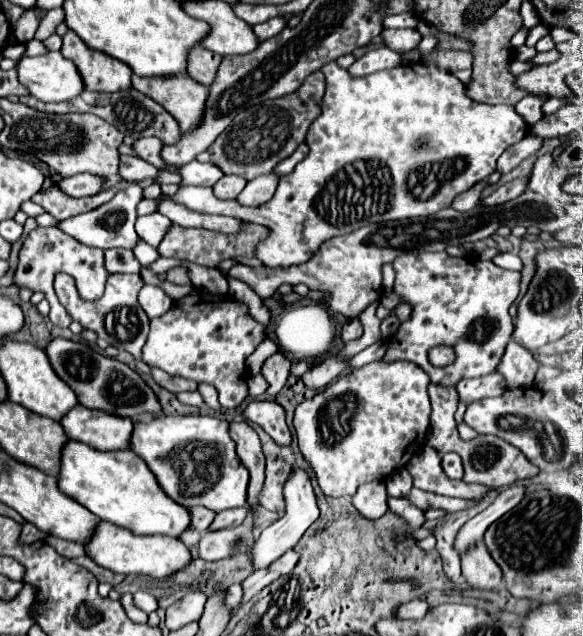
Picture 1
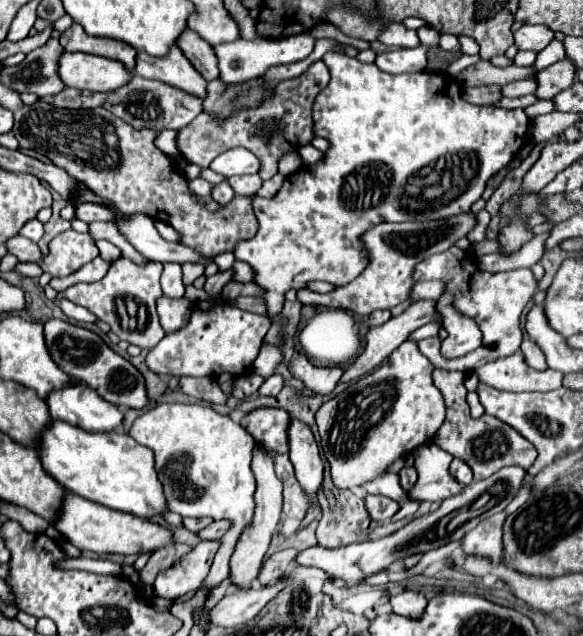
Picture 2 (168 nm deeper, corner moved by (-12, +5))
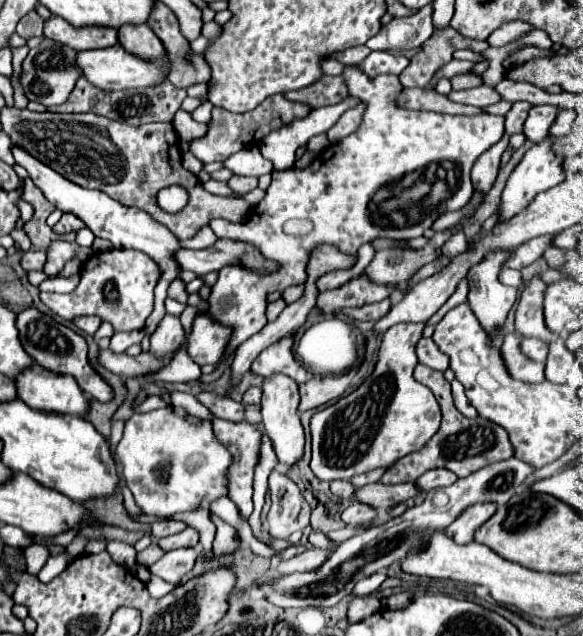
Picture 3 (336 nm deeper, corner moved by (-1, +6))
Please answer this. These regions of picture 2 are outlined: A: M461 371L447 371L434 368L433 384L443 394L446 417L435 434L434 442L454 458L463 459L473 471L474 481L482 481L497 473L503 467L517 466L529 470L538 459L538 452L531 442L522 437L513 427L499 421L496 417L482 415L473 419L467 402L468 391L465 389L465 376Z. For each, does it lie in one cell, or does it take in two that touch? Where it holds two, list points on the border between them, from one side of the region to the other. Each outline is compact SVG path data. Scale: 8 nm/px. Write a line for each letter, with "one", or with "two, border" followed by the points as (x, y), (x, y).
A: one

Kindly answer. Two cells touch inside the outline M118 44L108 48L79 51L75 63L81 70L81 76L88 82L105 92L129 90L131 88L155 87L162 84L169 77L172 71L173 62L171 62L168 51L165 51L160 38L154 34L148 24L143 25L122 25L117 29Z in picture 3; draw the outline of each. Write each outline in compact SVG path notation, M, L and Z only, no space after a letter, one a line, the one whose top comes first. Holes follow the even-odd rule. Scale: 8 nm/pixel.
M146 23L143 25L122 25L117 29L117 33L121 46L144 60L156 60L165 51L160 38Z
M120 43L108 48L79 51L75 63L79 66L82 77L95 87L110 93L131 88L158 86L167 80L173 67L168 51L163 51L156 60L149 61L126 51Z

